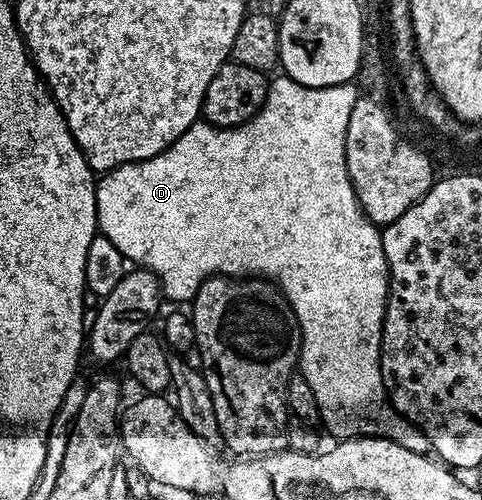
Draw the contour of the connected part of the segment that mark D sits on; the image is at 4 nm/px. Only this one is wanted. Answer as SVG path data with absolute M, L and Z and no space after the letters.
M275 75L269 81L266 101L262 103L261 110L246 123L237 124L235 128L217 128L215 124L195 122L160 154L147 160L137 160L135 164L121 164L119 168L113 168L105 173L97 181L94 189L98 232L106 236L108 242L112 242L112 246L116 246L116 250L120 250L120 254L131 265L151 272L162 287L163 297L167 301L175 300L178 303L175 305L178 306L182 306L185 300L186 303L193 301L202 283L212 276L269 280L286 297L290 309L294 311L294 317L298 319L298 329L302 331L300 372L305 376L308 386L312 386L321 419L324 424L326 420L327 426L335 432L335 437L385 436L387 440L394 440L413 452L429 453L431 446L424 433L413 424L409 424L403 416L399 416L390 407L382 386L382 367L378 365L378 351L382 349L382 319L386 309L386 287L390 285L390 278L386 270L379 225L373 224L358 204L345 164L345 134L348 131L348 118L351 117L352 106L356 105L360 98L359 85L351 82L313 88L296 82L293 75L277 76Z

